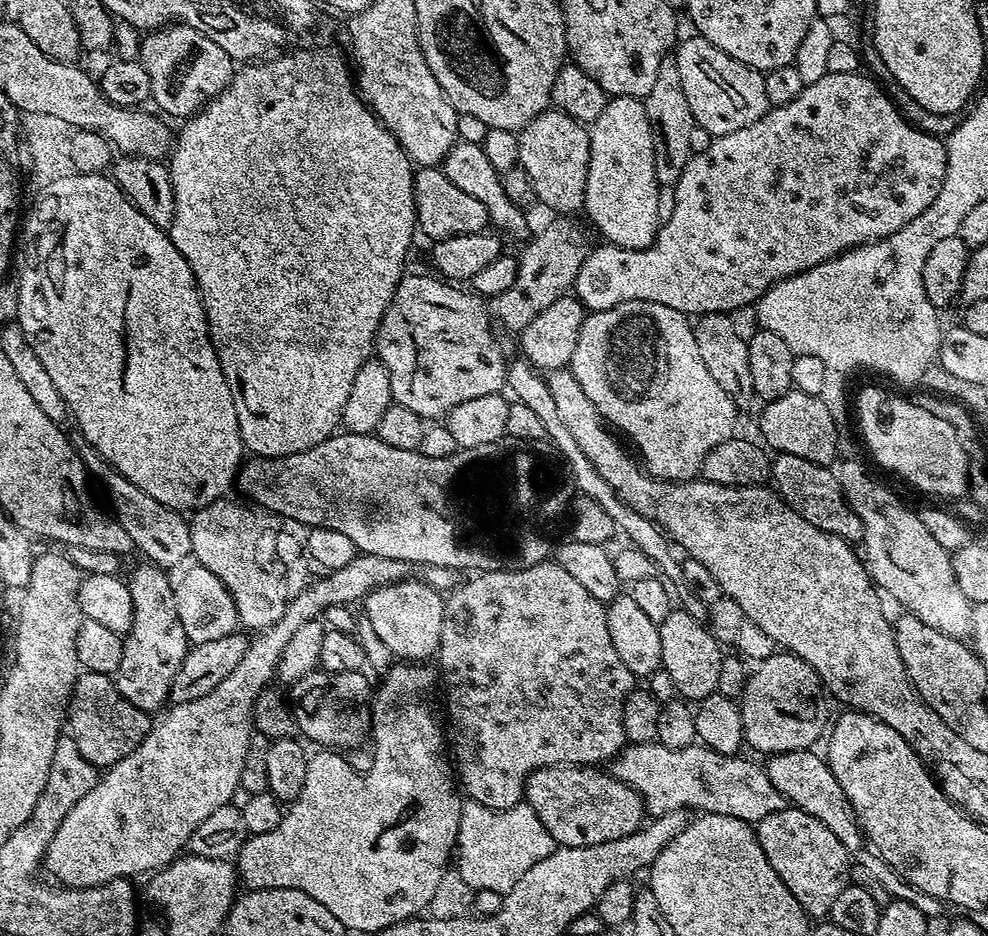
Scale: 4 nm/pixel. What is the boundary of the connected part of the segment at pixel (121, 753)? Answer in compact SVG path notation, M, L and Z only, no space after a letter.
M84 670L77 676L72 688L70 728L71 724L71 735L85 758L99 769L107 770L129 756L148 737L154 720L120 693L112 676Z

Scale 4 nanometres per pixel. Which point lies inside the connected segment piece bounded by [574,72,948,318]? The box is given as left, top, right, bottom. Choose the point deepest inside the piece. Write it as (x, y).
(838, 167)

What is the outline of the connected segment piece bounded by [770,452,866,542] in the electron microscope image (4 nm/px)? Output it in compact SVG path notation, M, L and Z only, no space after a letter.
M776 452L770 460L770 476L773 481L776 479L775 487L779 495L796 511L803 512L819 528L849 542L863 541L866 535L864 522L859 512L848 503L844 487L840 485L839 475L831 467L798 458L798 454Z

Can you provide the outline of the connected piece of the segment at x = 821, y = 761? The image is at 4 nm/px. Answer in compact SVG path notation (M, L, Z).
M813 749L786 751L775 753L767 760L769 762L767 761L764 767L768 776L787 801L790 801L795 807L806 810L812 817L818 818L834 831L849 853L858 856L867 849L867 835L857 818L853 804L845 794L845 790L842 789L837 776L833 774L827 759L821 753L819 755Z

